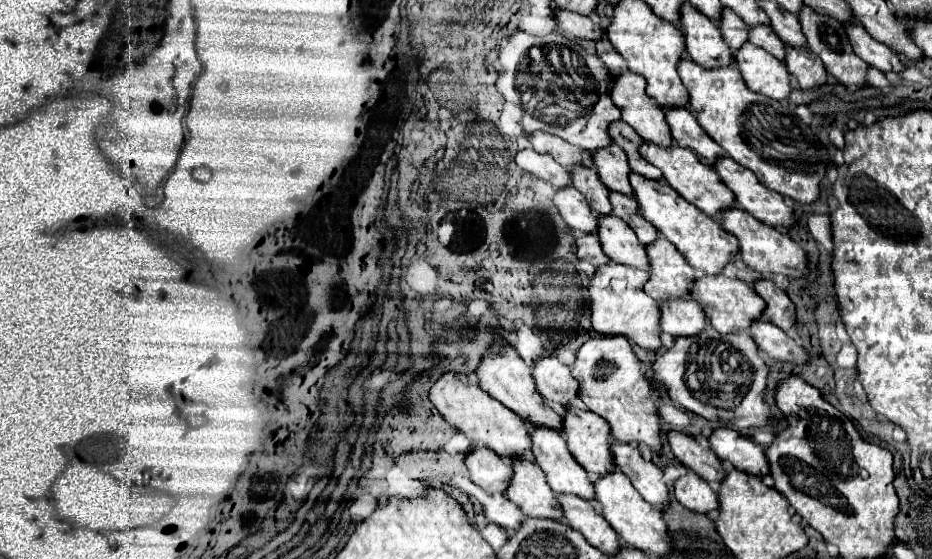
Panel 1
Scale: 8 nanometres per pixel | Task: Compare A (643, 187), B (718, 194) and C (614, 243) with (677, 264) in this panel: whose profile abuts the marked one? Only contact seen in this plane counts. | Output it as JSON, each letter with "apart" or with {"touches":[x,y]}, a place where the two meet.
{"A":{"touches":[679,252]},"B":"apart","C":{"touches":[646,257]}}

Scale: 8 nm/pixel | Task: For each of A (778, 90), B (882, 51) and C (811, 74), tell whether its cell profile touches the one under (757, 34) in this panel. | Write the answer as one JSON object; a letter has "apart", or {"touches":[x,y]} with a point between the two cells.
{"A":{"touches":[766,51]},"B":"apart","C":{"touches":[784,52]}}

